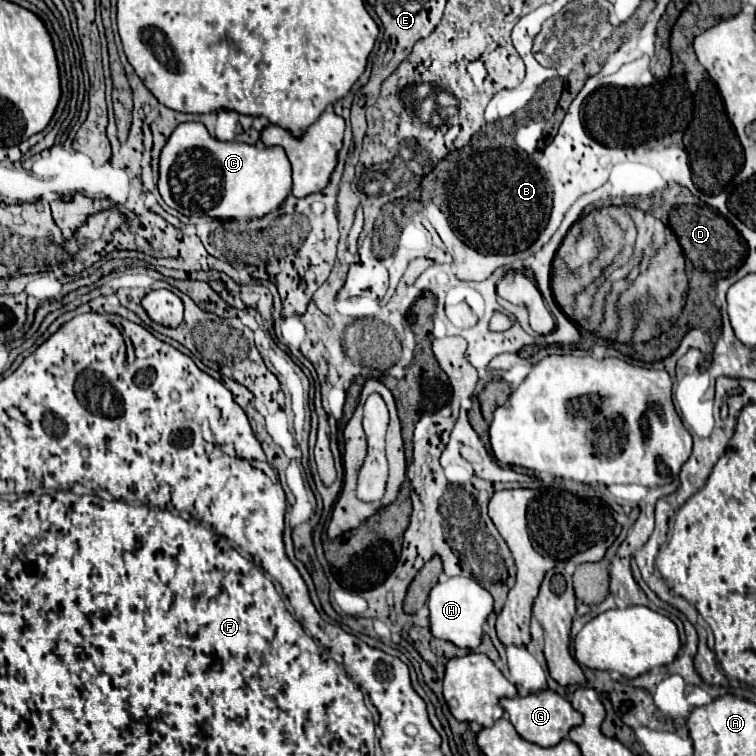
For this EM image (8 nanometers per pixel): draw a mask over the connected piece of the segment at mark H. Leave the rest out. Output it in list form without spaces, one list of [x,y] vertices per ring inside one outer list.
[[[441,577],[429,593],[429,621],[431,633],[437,639],[449,641],[457,647],[475,649],[483,637],[483,625],[493,611],[493,597],[475,579],[469,577]]]

